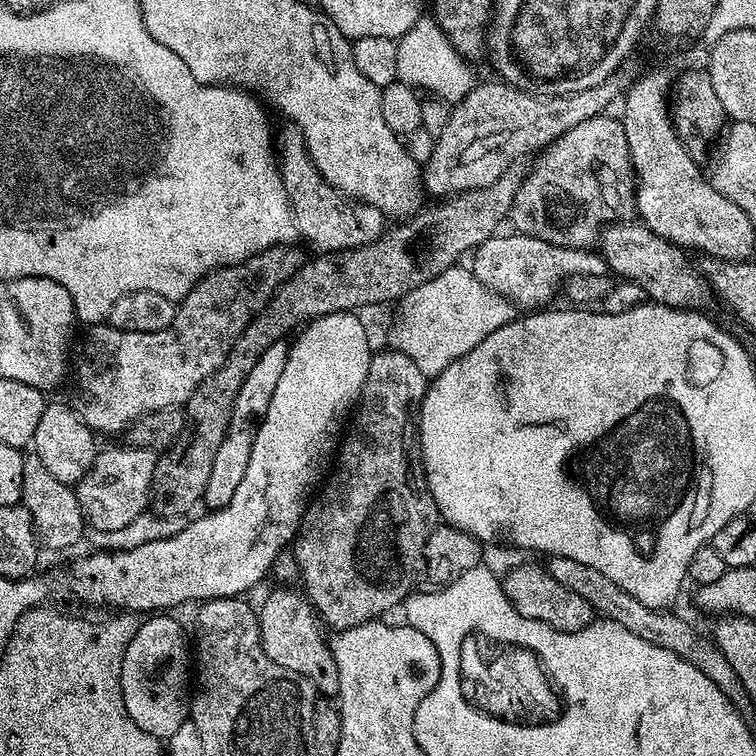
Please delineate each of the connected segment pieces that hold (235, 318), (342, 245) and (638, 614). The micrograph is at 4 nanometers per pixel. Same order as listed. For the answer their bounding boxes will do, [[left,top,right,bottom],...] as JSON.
[[76,246,302,433],[278,126,386,254],[546,556,745,704]]

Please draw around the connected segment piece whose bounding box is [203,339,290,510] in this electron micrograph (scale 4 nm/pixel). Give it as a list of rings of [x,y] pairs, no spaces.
[[[287,339],[274,342],[258,358],[258,363],[246,374],[246,382],[242,382],[242,390],[238,390],[238,398],[234,398],[234,410],[230,422],[226,426],[226,434],[222,438],[222,446],[218,446],[218,454],[214,454],[214,463],[210,469],[210,479],[206,481],[203,503],[215,510],[226,506],[230,498],[238,490],[238,482],[242,482],[246,474],[246,466],[250,466],[250,450],[254,450],[254,438],[258,422],[263,420],[266,410],[270,410],[270,398],[274,398],[274,389],[282,379],[282,370],[286,370],[286,358],[290,344]]]

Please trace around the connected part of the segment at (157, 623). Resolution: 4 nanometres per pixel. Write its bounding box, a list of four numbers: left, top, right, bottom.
[120,614,190,738]

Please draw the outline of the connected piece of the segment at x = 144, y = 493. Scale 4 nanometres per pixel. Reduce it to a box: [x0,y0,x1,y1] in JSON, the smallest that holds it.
[75,447,157,533]

